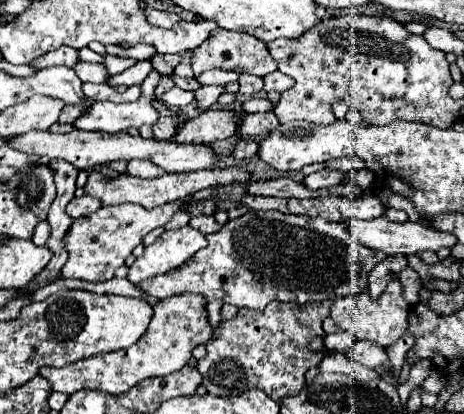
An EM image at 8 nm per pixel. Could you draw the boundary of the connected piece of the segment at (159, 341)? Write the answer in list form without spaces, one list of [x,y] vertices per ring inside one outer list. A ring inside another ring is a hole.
[[[197,293],[175,295],[169,299],[161,299],[153,305],[153,319],[145,331],[145,335],[129,349],[121,349],[115,353],[99,353],[89,359],[81,359],[79,363],[71,363],[65,367],[41,367],[39,375],[45,377],[53,391],[57,389],[95,389],[103,393],[121,395],[129,391],[133,385],[147,377],[161,377],[179,371],[191,359],[191,351],[197,345],[205,345],[213,337],[213,327],[209,325],[209,317],[205,311],[205,297]]]

